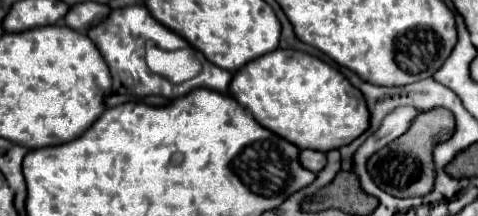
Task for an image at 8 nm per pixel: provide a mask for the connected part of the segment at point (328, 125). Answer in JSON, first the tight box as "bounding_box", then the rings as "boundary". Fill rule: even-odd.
{"bounding_box":[229,50,369,152],"boundary":[[[273,50],[247,62],[233,74],[229,94],[267,130],[297,148],[329,152],[361,136],[369,126],[363,94],[327,62],[299,52]]]}

